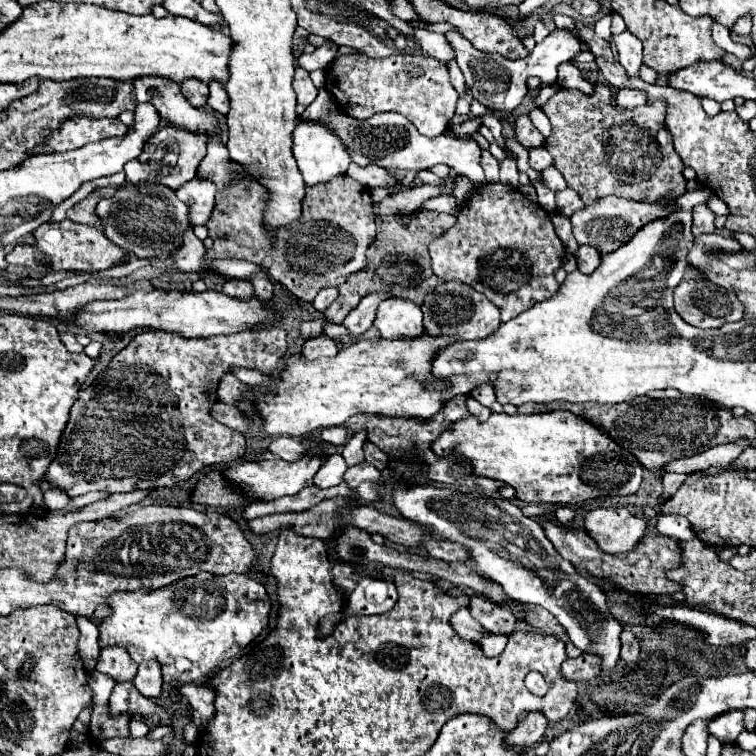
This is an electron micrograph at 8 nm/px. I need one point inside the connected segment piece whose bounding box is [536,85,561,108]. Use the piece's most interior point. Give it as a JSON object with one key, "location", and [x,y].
{"location":[546,92]}

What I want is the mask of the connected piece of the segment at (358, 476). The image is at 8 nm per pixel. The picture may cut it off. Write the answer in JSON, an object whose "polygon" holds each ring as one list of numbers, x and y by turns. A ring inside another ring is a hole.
{"polygon":[[361,462,361,464,355,464,351,466,347,472,345,472,345,482,349,482,349,486,359,486,363,480,373,480,373,482,383,482,381,478,381,472,369,464,369,462]]}

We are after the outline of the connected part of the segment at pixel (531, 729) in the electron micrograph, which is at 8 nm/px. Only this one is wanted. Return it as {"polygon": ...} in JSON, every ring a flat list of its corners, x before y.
{"polygon":[[529,712,515,730,509,732,507,736,507,744,511,746,533,746,537,742,541,742,541,736,547,728,547,718,541,712]]}

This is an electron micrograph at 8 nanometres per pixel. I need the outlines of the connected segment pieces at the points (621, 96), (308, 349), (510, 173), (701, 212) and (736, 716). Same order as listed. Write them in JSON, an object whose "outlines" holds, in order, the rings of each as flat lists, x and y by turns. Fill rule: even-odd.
{"outlines":[[[625,88,625,90,619,90,619,94,617,94,617,104,625,106,625,108,635,108,645,102,647,102,647,96,641,90,627,90]],[[321,334,317,338,307,340,303,344,303,350,301,352,305,352,305,356,309,360,317,360,321,356,335,356,339,352,339,348,337,348,337,344,335,344,333,338,329,338,327,334]],[[505,154,505,160,501,160,499,166,501,166,501,182,505,182,505,184,509,184,509,186,517,186,519,172,517,172,515,160]],[[697,206,693,208,693,234,701,236,701,234,711,234,715,232,715,214,707,208,707,206]],[[733,710,733,712,717,716,715,720,709,722,709,732,713,736,717,736,721,742,735,742,743,728,745,726,743,726,743,712,741,710]]]}

